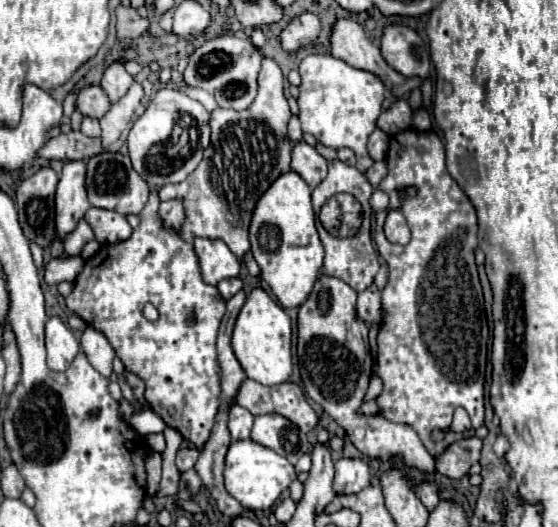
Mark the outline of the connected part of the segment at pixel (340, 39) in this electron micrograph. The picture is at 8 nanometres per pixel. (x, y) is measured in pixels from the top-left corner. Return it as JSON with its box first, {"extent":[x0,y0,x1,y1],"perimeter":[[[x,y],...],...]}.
{"extent":[330,18,423,98],"perimeter":[[[338,18],[332,26],[332,34],[330,34],[330,54],[334,58],[340,58],[344,62],[348,62],[350,66],[354,68],[362,68],[362,70],[370,70],[374,74],[378,74],[382,78],[382,82],[386,82],[386,86],[390,88],[390,92],[396,96],[396,98],[402,98],[402,96],[408,96],[412,88],[421,87],[423,80],[420,77],[408,77],[398,74],[394,68],[390,68],[386,64],[386,60],[382,58],[380,50],[366,38],[364,34],[364,28],[360,26],[358,20],[354,18]]]}

